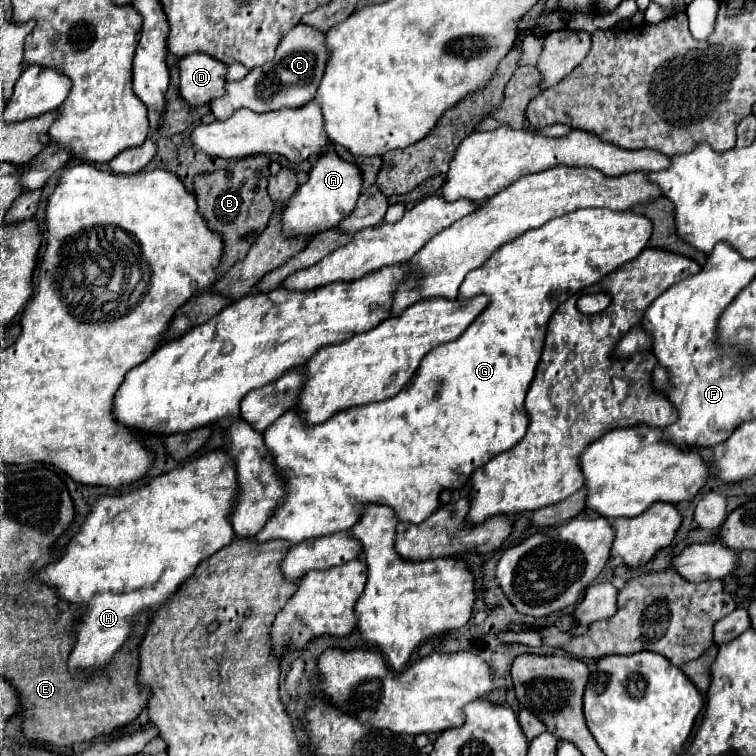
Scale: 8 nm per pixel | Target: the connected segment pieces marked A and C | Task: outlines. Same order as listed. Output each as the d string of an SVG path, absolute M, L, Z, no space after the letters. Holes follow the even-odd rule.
M332 148L318 158L314 168L310 170L308 182L298 186L296 194L290 198L284 210L284 234L286 236L312 236L324 230L336 228L340 220L344 220L354 208L356 200L362 192L362 172L356 164L338 156Z
M298 24L294 26L292 32L284 36L284 44L278 46L272 62L250 70L248 76L240 82L226 84L226 96L210 104L212 114L218 120L224 120L240 108L250 108L252 112L260 114L276 112L282 108L300 108L314 98L320 86L320 78L324 76L326 60L328 60L328 48L324 46L324 32L306 24ZM260 88L264 88L264 92Z

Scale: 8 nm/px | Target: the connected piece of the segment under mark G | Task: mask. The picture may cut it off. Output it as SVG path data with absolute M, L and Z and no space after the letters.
M608 208L576 210L528 230L508 246L496 250L496 254L484 262L486 266L466 274L458 298L470 300L484 294L490 298L490 304L460 338L436 346L422 358L408 386L394 398L340 410L326 422L310 428L306 428L294 410L282 414L266 430L266 448L272 452L276 468L286 476L288 498L254 540L288 540L298 544L308 538L350 530L360 520L366 504L390 506L404 522L424 522L424 518L440 508L442 490L462 488L476 468L524 438L530 424L524 398L542 354L548 320L556 308L572 294L600 284L604 276L616 272L632 258L638 258L650 236L652 222L646 216L630 210L612 212Z

